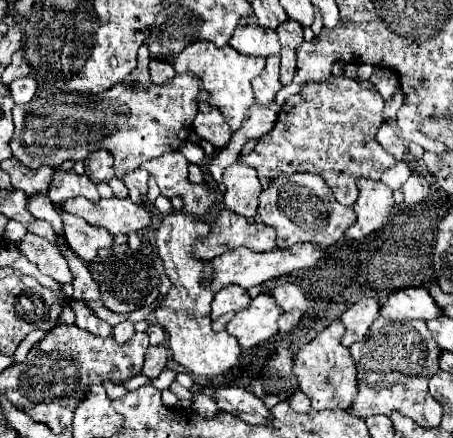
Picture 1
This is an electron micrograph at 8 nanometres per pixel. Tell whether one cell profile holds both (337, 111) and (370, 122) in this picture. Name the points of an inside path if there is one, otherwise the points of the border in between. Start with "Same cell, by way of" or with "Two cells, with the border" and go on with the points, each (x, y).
Same cell, by way of (355, 111)

